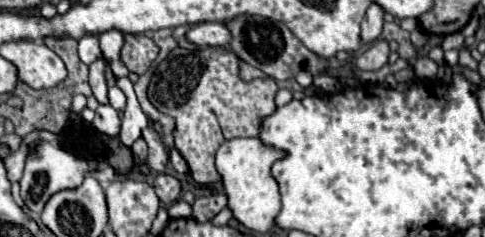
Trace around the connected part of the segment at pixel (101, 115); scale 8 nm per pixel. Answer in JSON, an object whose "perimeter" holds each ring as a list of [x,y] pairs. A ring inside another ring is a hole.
{"perimeter":[[[99,105],[95,109],[95,119],[93,119],[93,127],[109,137],[119,135],[119,127],[121,127],[121,119],[119,113],[111,107],[111,105]]]}

